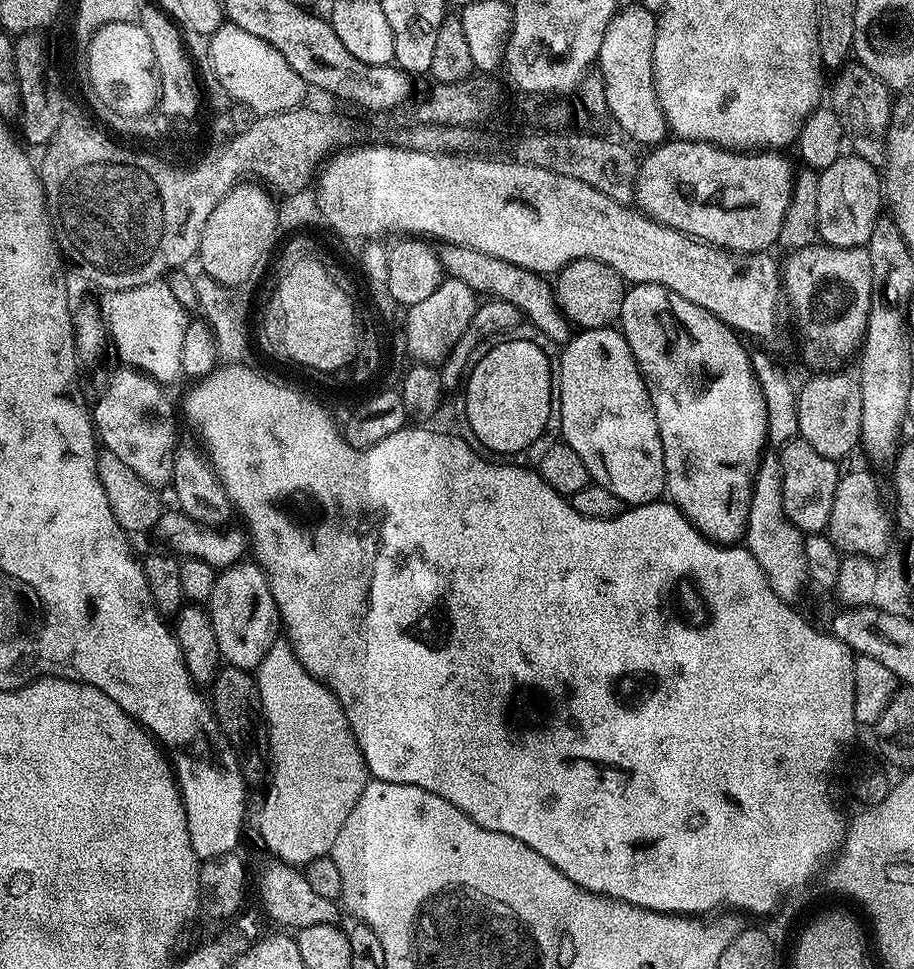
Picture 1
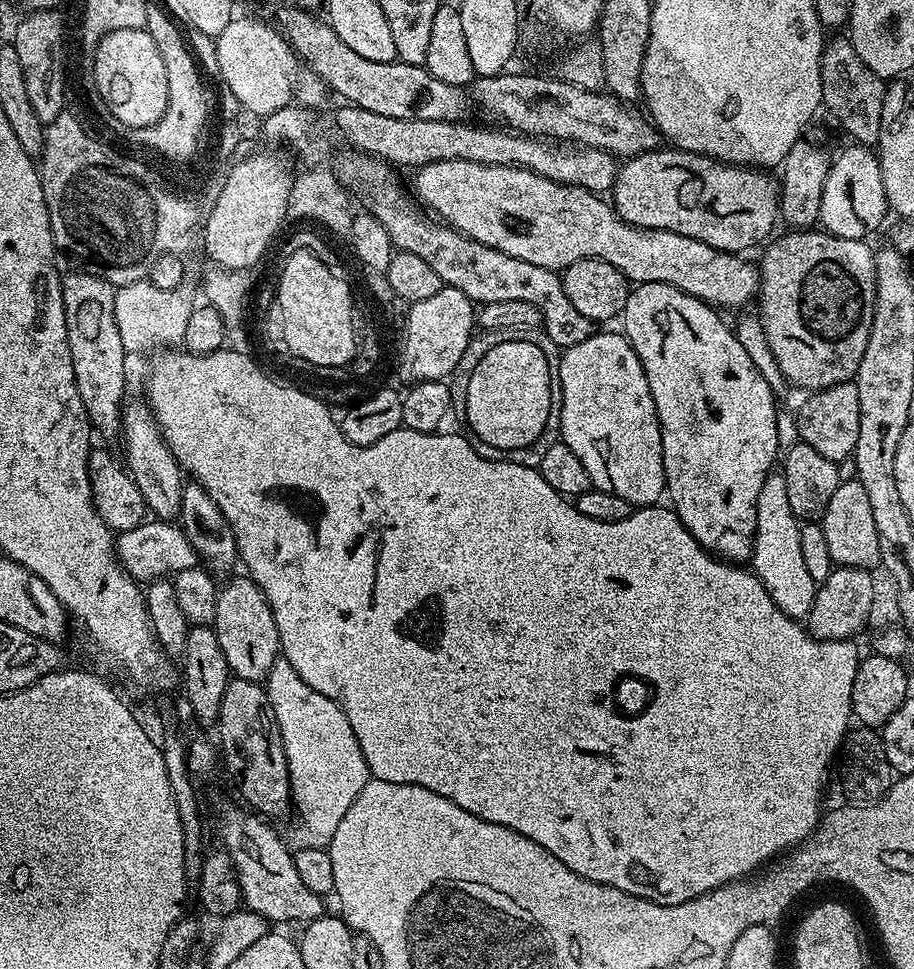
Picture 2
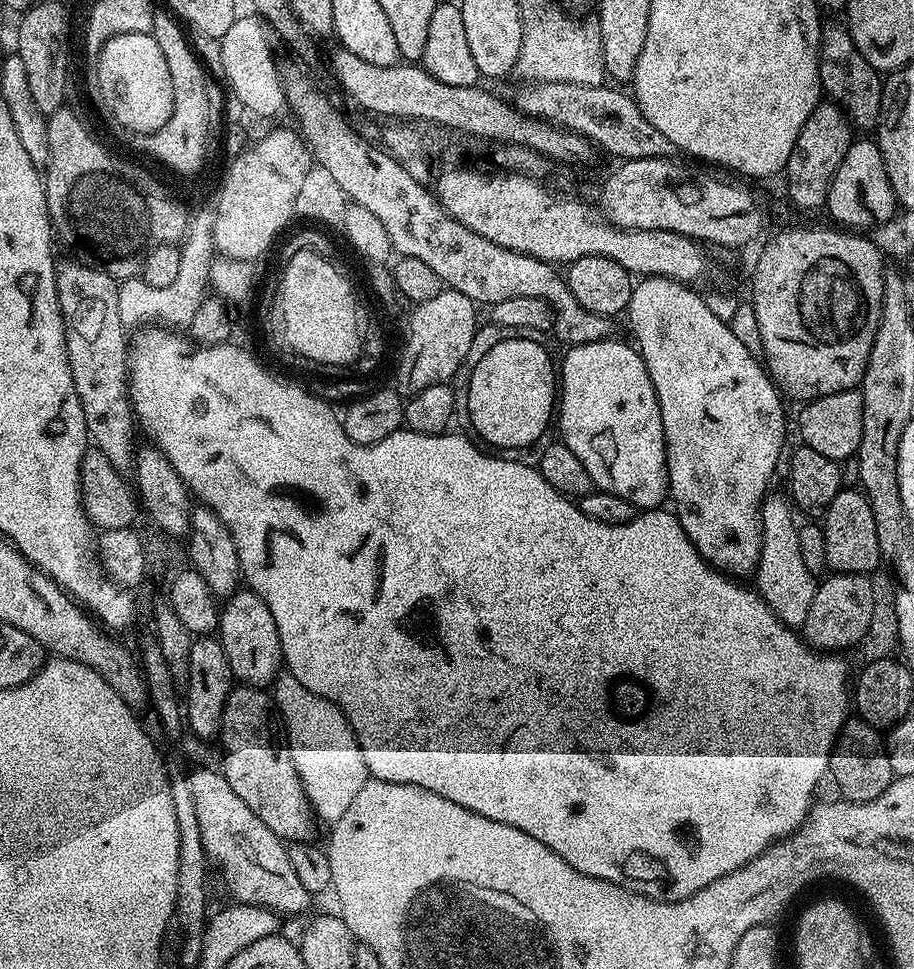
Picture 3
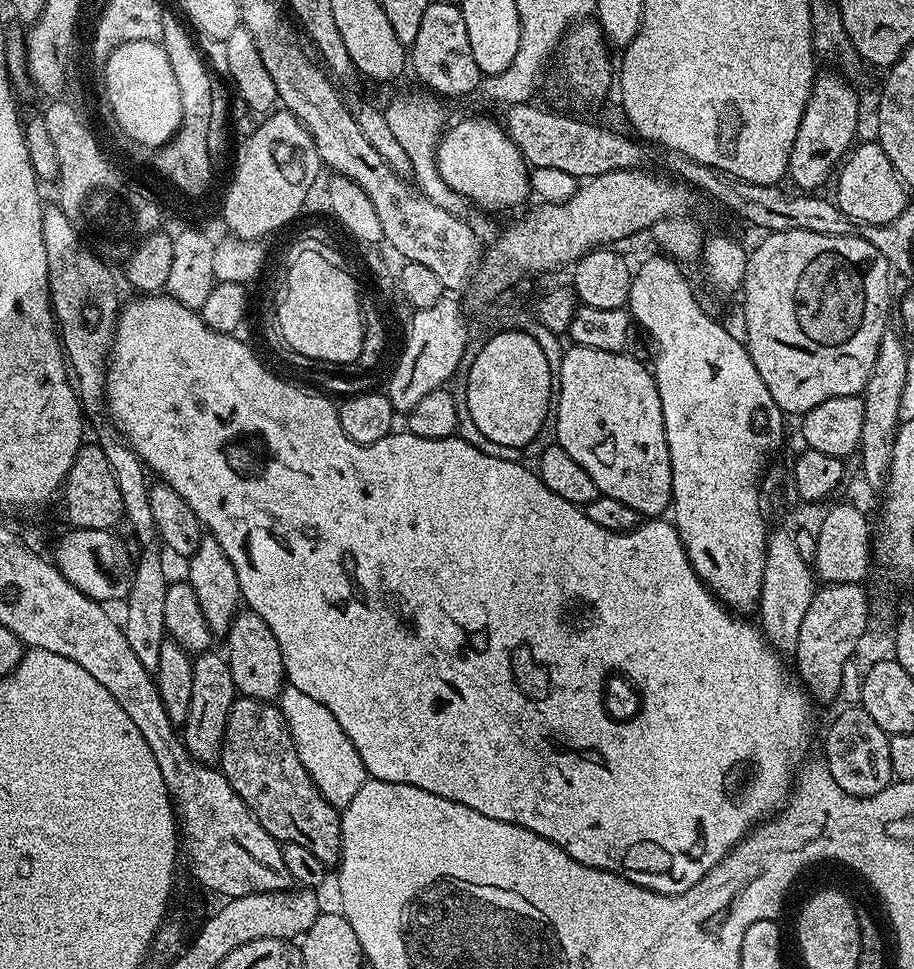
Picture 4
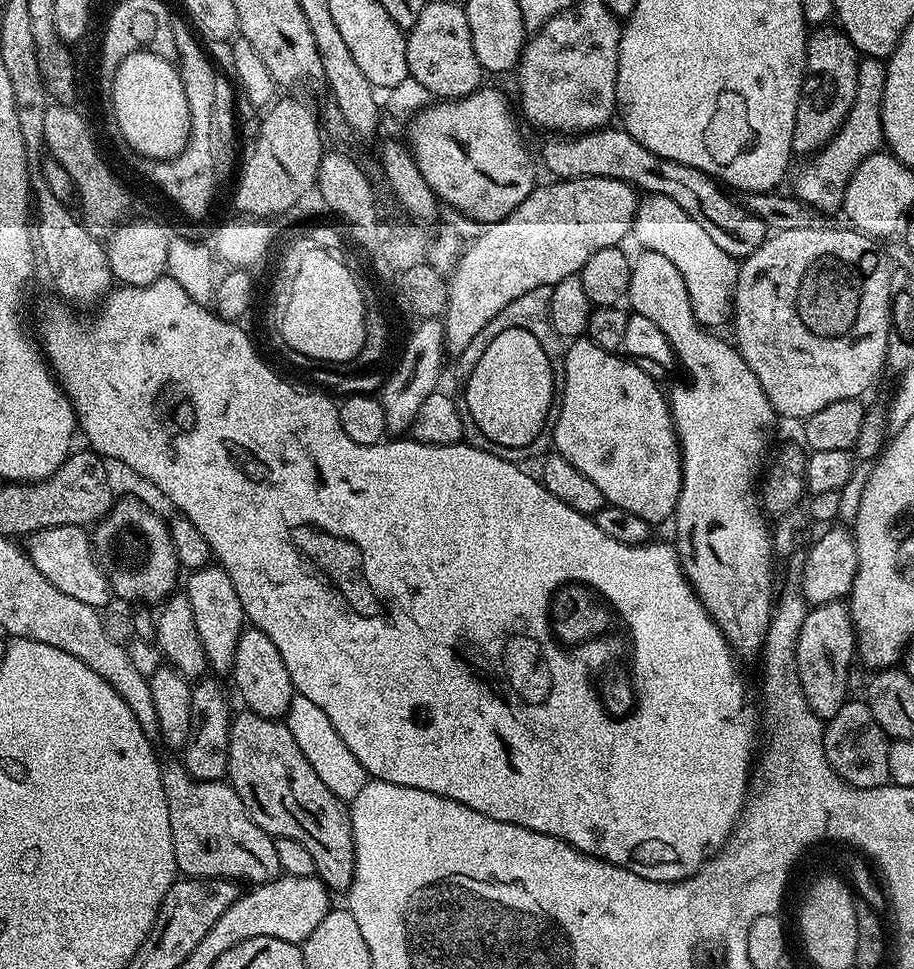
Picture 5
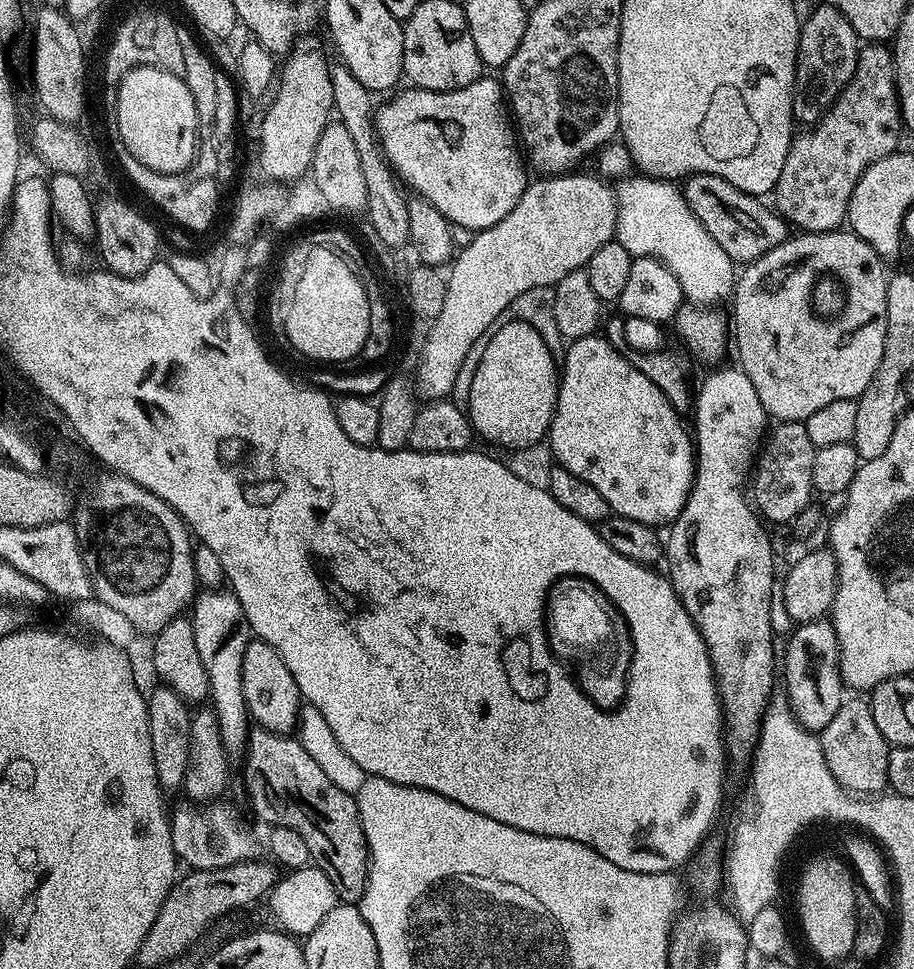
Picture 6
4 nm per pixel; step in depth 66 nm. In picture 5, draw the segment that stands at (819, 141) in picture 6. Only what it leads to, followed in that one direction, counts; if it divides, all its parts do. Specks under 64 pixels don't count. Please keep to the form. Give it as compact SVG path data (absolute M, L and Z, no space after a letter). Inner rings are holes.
M876 58L861 59L858 70L858 90L854 98L854 106L850 106L850 114L846 114L844 125L830 138L830 142L811 158L805 159L804 164L796 172L796 181L791 191L796 199L815 208L817 213L839 213L844 207L846 186L852 177L852 171L870 154L881 151L884 144L884 131L880 107L886 74L884 64Z

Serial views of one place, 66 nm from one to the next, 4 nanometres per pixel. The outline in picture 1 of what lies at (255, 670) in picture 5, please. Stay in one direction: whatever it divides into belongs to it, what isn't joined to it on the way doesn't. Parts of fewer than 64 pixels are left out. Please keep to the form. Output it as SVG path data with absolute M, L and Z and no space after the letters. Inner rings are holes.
M241 562L223 569L216 577L206 608L212 618L214 638L218 638L218 650L231 667L255 670L281 635L282 625L274 594L270 594L264 571L255 562Z

